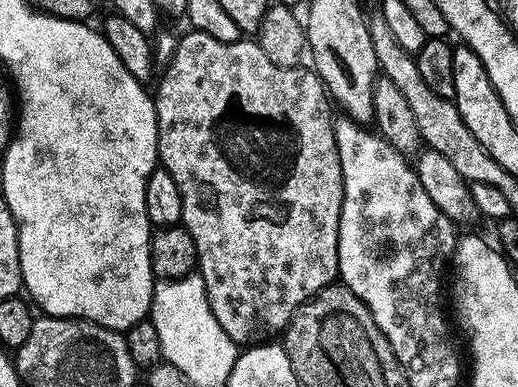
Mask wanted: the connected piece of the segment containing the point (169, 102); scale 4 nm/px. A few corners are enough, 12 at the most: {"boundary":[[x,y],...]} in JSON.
{"boundary":[[190,29],[156,83],[238,347],[339,275],[331,99]]}

